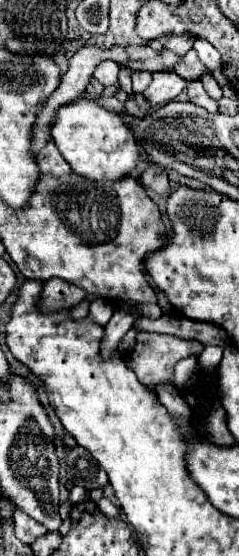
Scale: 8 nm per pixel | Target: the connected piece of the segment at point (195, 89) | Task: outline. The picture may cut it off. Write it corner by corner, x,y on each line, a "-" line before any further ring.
197,80
197,82
191,82
191,84
187,86
187,96
189,96
189,102
195,102
195,104
199,104
201,108
219,114
219,104
207,96
207,92
203,90
203,84
201,84
199,80

